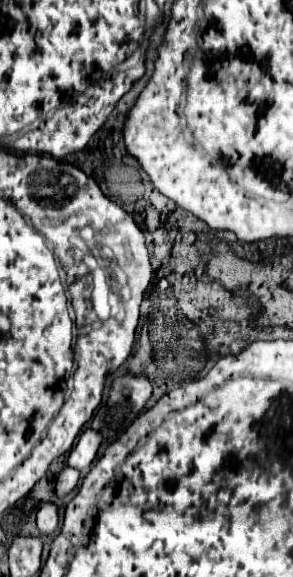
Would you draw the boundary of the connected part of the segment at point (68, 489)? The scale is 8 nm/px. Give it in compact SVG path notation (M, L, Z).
M66 467L60 475L58 475L58 481L56 481L56 497L66 497L68 493L72 493L74 491L74 487L78 485L78 481L80 481L80 473L78 471L74 471L72 467Z

